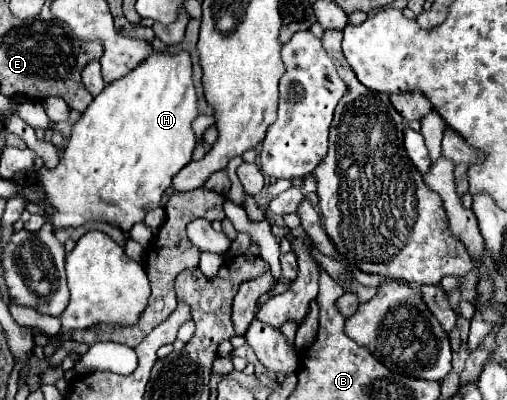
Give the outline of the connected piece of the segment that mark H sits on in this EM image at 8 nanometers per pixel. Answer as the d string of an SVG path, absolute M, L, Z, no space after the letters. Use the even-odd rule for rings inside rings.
M153 52L137 68L133 68L133 72L115 80L111 86L105 86L103 92L93 98L81 120L73 126L71 138L65 146L65 156L59 166L55 170L39 170L39 178L45 190L45 204L39 206L30 202L26 210L31 214L53 214L53 226L57 228L77 228L87 220L103 220L129 232L133 224L143 222L149 210L159 206L159 200L171 184L173 176L189 164L197 140L191 122L197 116L199 106L197 90L193 86L193 68L189 52Z

